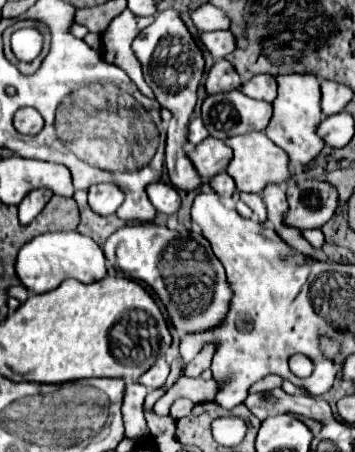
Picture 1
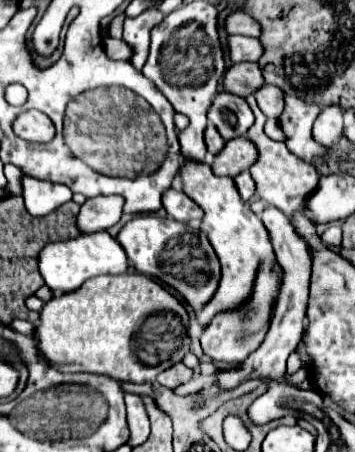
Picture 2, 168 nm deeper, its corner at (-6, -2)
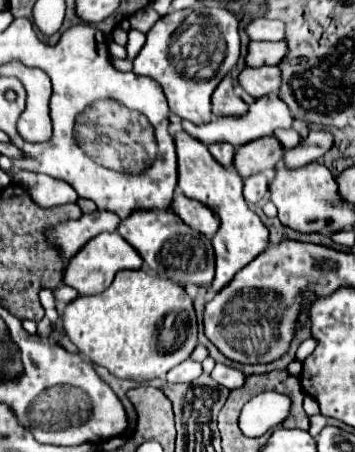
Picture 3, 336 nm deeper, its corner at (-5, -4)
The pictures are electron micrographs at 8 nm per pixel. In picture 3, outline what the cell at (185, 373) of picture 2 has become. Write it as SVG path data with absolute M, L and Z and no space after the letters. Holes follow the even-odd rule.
M185 360L167 374L167 382L189 382L191 384L199 376L201 376L201 364L193 360Z

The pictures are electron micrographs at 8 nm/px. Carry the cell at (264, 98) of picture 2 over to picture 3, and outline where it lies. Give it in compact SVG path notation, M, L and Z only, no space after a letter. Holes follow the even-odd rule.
M267 94L267 96L261 96L257 98L251 106L249 106L249 112L243 120L233 120L233 118L215 118L207 124L201 124L201 126L195 126L191 122L183 122L183 130L187 130L191 136L195 136L197 140L205 142L205 144L213 144L213 142L229 142L233 146L241 146L241 144L247 144L255 138L261 138L261 136L267 136L267 134L273 134L275 128L291 128L293 124L293 116L287 108L287 104L277 96L277 94Z

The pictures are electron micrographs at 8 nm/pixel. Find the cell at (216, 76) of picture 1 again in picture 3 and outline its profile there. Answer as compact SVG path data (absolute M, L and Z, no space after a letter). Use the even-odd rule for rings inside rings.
M277 66L263 68L245 68L239 74L239 86L251 94L253 98L261 98L263 94L277 92L281 86L281 76Z

